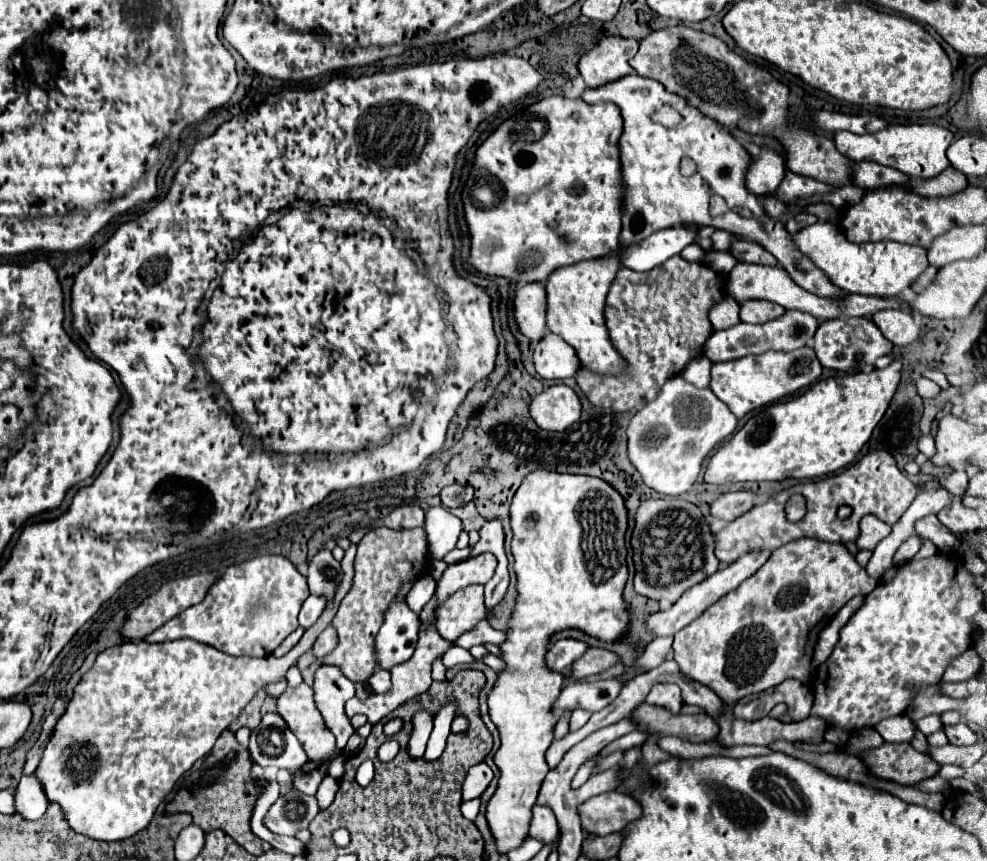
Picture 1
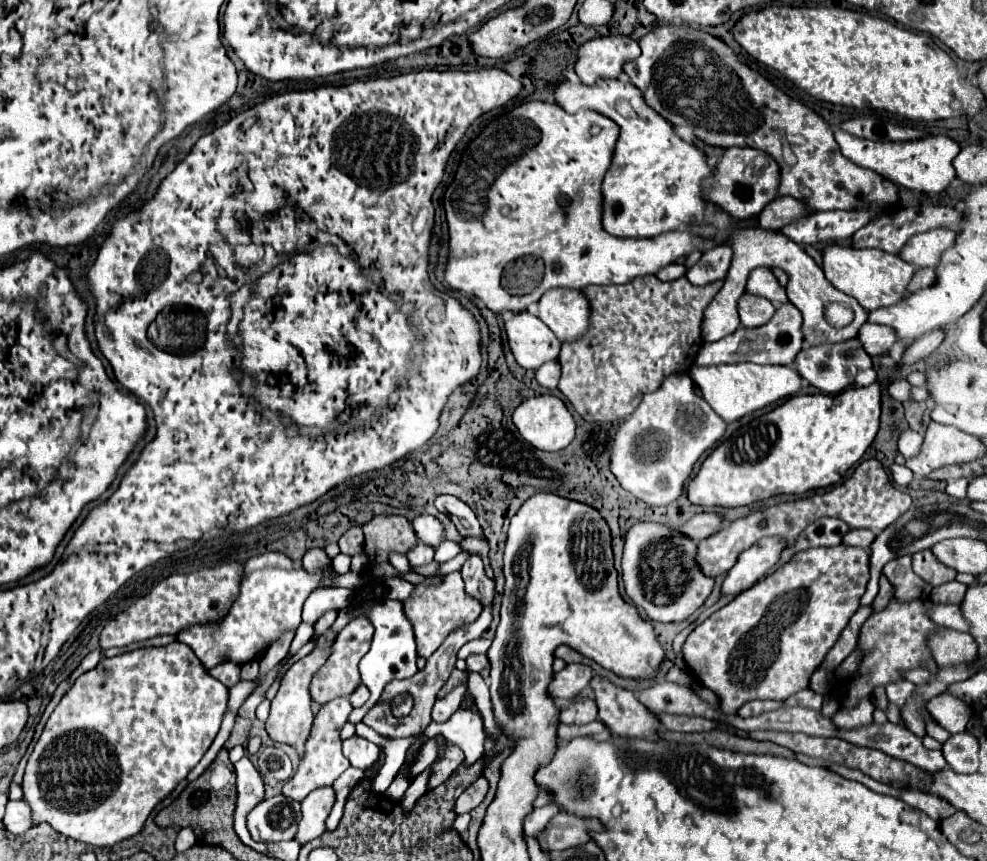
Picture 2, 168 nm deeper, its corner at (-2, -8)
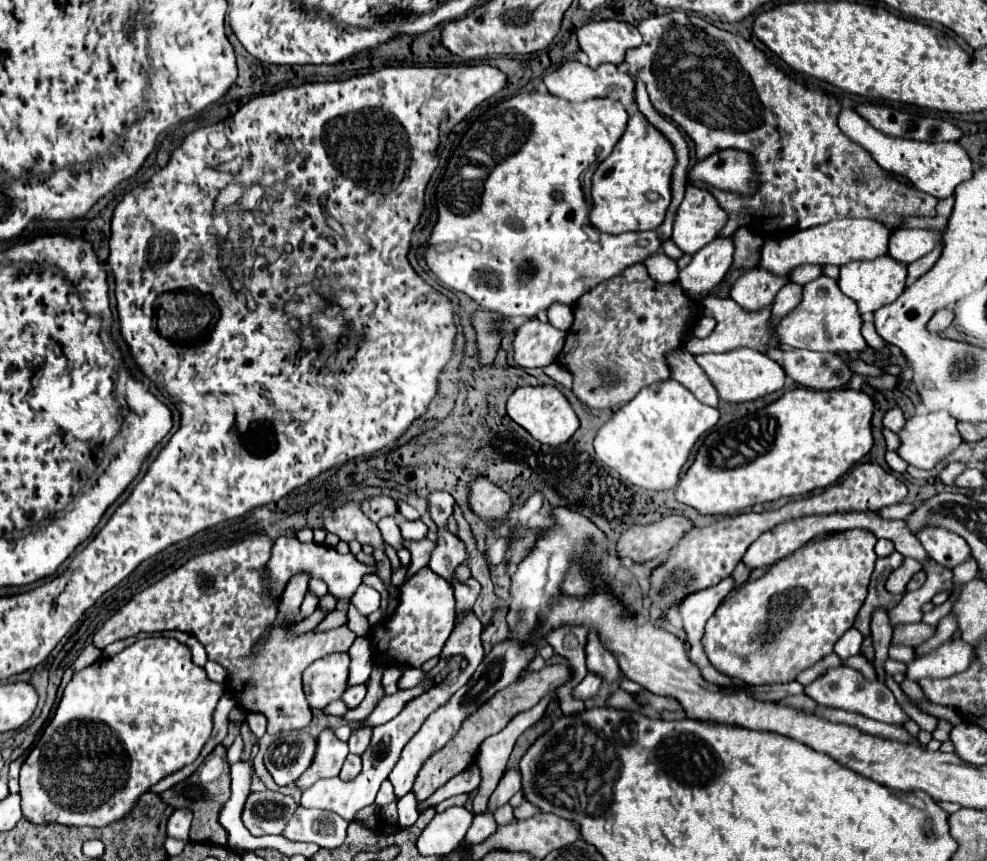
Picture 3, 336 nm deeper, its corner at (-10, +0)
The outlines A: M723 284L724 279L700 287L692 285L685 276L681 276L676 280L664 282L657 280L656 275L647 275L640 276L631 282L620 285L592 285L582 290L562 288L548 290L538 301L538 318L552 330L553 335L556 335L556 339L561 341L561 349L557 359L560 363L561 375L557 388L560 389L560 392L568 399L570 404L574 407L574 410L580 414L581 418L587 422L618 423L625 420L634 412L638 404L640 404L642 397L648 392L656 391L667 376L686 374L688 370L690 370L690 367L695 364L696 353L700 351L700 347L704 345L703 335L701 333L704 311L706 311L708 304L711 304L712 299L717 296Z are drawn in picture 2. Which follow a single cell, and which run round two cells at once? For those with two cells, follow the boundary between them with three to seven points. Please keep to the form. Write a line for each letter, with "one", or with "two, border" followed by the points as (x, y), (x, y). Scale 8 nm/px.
A: two, border (582, 290), (589, 307), (587, 329), (577, 338), (561, 343)

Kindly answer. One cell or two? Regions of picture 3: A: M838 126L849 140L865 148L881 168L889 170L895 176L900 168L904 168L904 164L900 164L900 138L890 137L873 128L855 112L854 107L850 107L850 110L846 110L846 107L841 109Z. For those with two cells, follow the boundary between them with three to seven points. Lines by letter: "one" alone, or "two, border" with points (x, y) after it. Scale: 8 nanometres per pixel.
A: one

